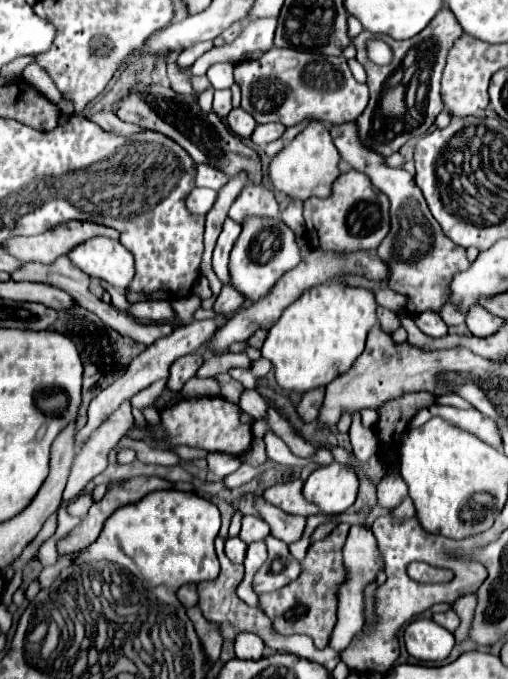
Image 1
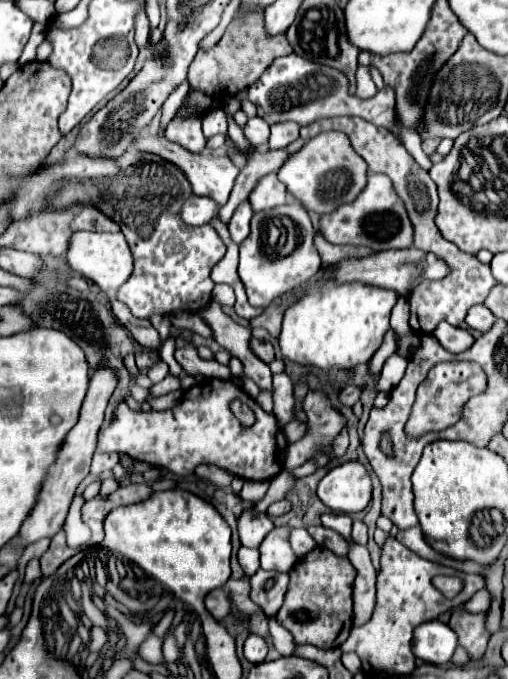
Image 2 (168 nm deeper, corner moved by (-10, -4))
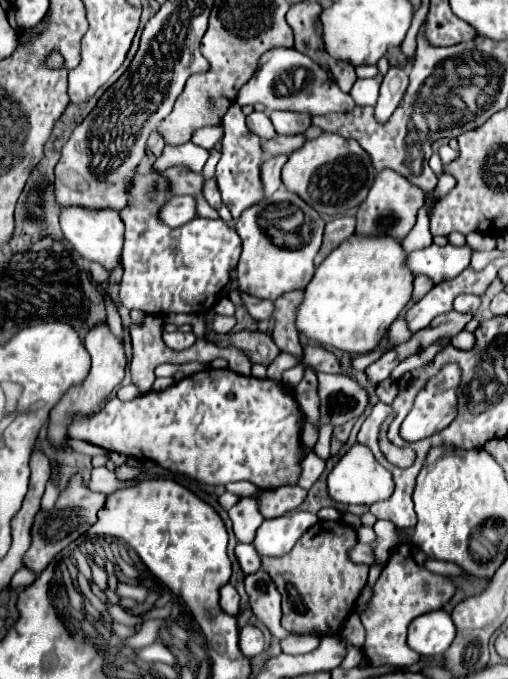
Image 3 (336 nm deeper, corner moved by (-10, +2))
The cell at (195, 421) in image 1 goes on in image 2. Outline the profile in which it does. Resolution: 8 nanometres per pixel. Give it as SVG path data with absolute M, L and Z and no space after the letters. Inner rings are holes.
M204 378L202 382L194 384L192 388L182 392L180 402L174 408L156 412L136 412L128 408L126 402L120 402L112 414L112 422L104 426L98 434L98 450L100 452L116 452L116 454L126 454L138 462L146 462L154 468L164 468L176 476L188 476L194 472L196 466L200 464L212 464L218 466L242 480L272 480L278 476L284 468L284 450L288 448L288 440L284 444L284 432L280 424L276 422L276 416L272 412L266 412L258 406L256 400L252 400L242 386L234 384L232 380L218 380L218 378ZM232 400L242 400L248 404L256 416L254 426L242 426L240 420L230 412L230 402Z

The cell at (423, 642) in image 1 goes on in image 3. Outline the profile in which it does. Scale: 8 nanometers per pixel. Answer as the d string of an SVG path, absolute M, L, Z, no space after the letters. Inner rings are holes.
M444 610L418 616L408 626L408 646L420 656L442 656L456 636L450 614Z

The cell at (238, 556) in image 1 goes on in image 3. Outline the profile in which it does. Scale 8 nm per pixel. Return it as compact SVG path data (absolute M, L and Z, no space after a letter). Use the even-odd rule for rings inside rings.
M238 544L236 546L236 558L238 558L244 574L252 574L252 572L262 568L262 560L260 560L260 556L252 544Z

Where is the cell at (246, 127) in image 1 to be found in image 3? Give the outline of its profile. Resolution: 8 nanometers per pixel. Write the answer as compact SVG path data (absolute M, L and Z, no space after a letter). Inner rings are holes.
M252 112L252 114L248 114L246 116L246 124L262 140L270 140L270 138L276 136L274 126L272 126L272 122L270 122L270 118L268 118L266 112Z

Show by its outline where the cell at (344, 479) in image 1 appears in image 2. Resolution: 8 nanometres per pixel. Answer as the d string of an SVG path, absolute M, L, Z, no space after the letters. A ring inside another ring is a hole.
M348 460L332 468L318 484L318 498L334 512L360 512L372 500L372 480L364 464Z

